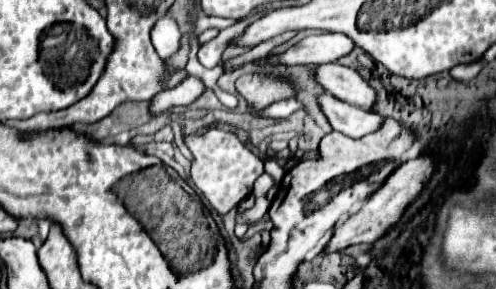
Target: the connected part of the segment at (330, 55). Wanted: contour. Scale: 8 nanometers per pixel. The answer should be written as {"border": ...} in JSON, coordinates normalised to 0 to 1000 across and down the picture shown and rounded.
{"border":[[[647,114],[607,135],[550,211],[575,225],[651,225],[704,190],[712,170],[716,149],[696,114]]]}

